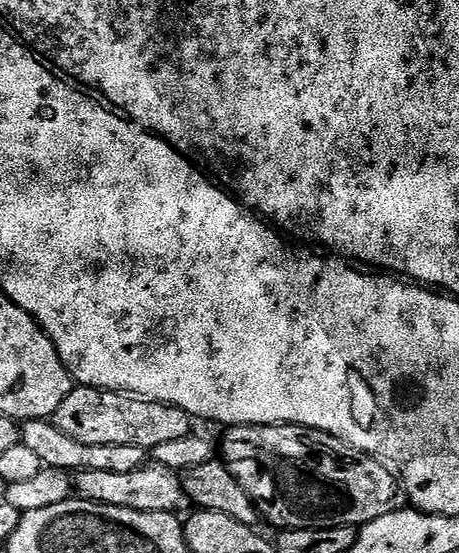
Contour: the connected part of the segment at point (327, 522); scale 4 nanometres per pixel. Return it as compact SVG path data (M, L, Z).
M233 427L226 432L227 440L223 443L223 455L228 467L231 469L232 475L238 479L242 487L253 489L253 498L257 504L257 511L260 516L263 515L269 522L279 531L296 531L297 529L313 529L320 527L321 529L333 529L334 527L354 527L356 529L364 527L366 523L377 521L377 517L385 517L394 511L402 511L408 506L407 490L404 489L399 481L399 476L380 463L378 459L369 460L369 465L361 463L361 467L357 467L355 471L347 471L345 479L351 487L353 493L349 493L349 509L345 507L295 507L295 497L269 497L269 483L257 483L257 481L265 481L269 479L269 471L263 471L265 465L261 465L261 427Z

